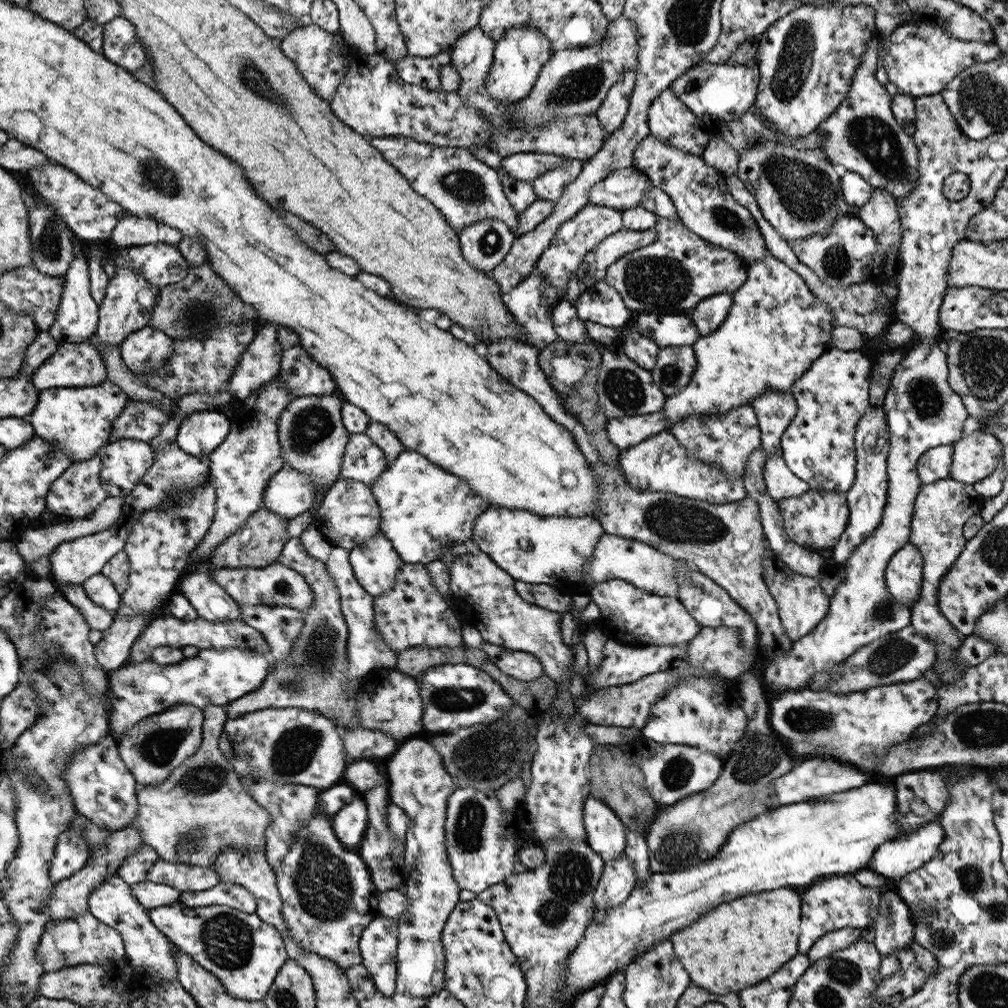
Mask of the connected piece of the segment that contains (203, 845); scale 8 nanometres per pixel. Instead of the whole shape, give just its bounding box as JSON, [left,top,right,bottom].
[131,704,272,867]

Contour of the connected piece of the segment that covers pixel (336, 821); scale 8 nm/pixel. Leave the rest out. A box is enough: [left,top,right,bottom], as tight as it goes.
[331,793,369,851]

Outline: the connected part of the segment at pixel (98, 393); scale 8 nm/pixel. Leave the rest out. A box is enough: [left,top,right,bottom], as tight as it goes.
[27,381,129,463]

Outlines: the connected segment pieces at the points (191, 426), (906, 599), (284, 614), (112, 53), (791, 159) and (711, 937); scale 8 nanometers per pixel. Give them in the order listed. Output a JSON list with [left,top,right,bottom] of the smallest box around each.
[[177,410,232,456],[885,542,924,606],[240,605,305,666],[102,15,147,74],[738,140,852,244],[670,888,802,998]]

